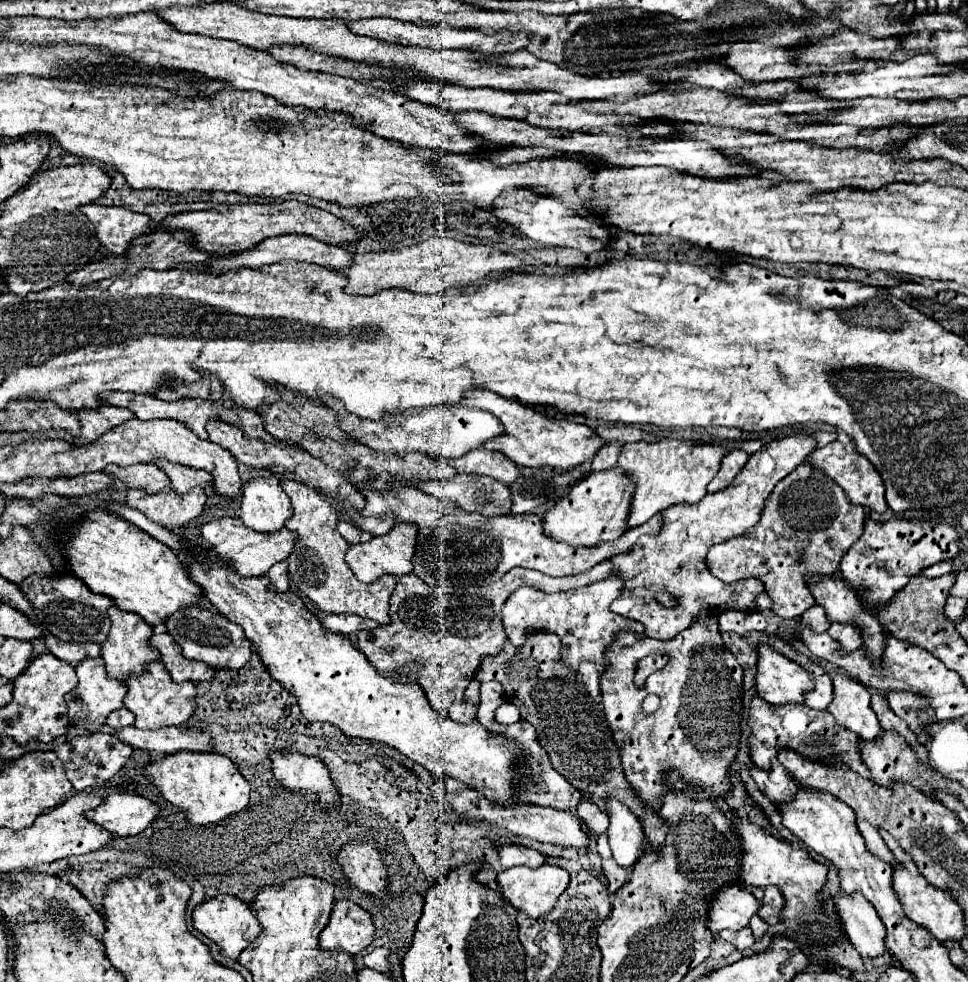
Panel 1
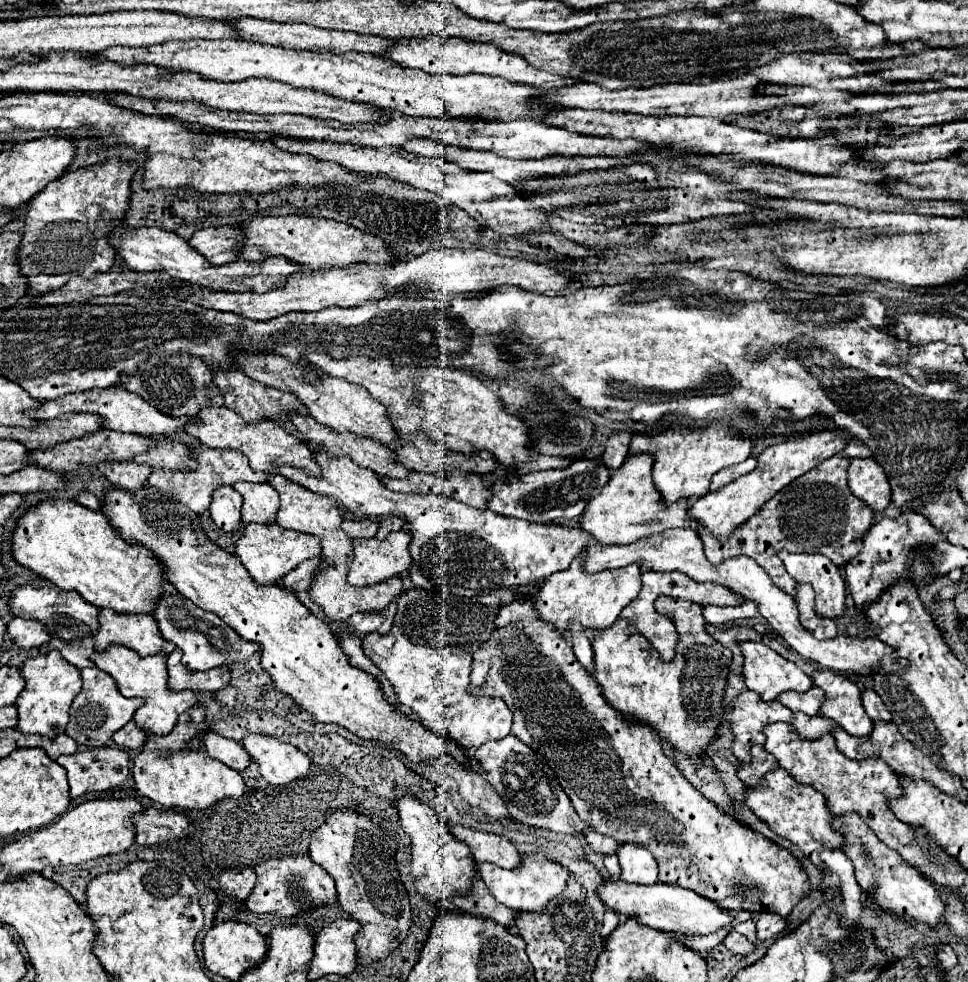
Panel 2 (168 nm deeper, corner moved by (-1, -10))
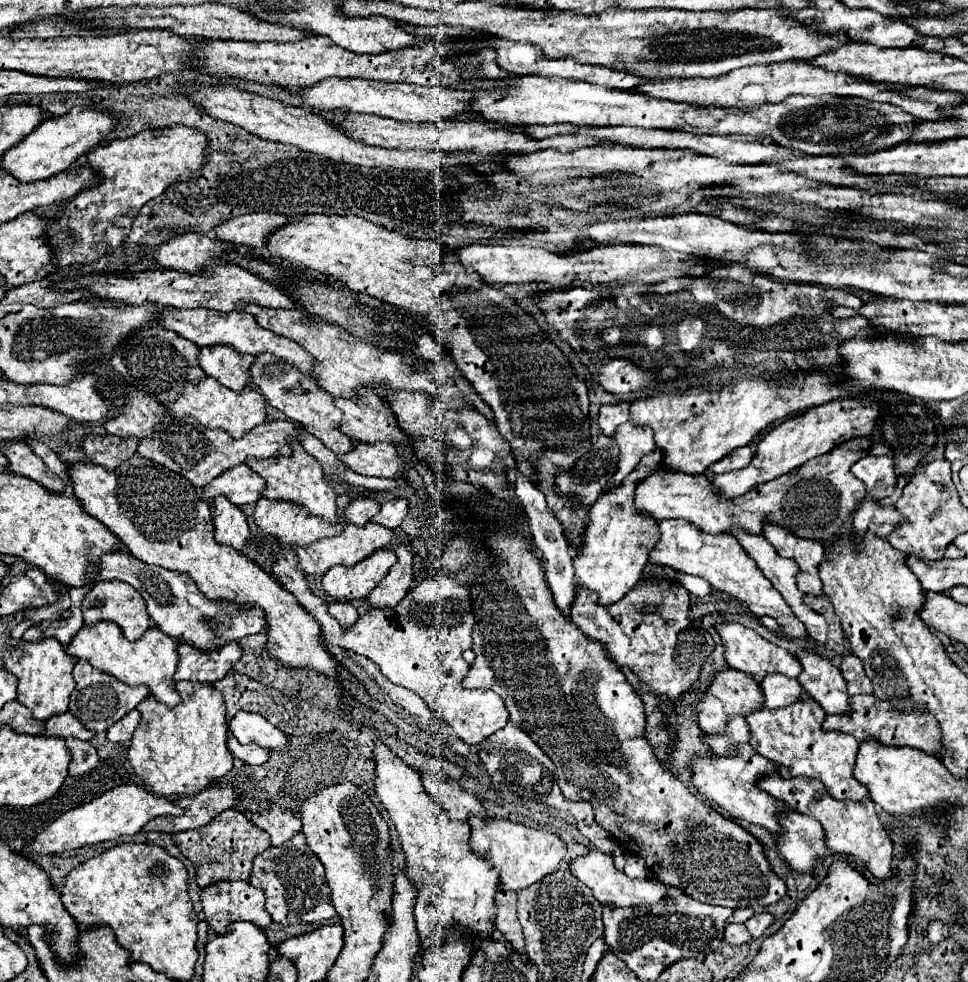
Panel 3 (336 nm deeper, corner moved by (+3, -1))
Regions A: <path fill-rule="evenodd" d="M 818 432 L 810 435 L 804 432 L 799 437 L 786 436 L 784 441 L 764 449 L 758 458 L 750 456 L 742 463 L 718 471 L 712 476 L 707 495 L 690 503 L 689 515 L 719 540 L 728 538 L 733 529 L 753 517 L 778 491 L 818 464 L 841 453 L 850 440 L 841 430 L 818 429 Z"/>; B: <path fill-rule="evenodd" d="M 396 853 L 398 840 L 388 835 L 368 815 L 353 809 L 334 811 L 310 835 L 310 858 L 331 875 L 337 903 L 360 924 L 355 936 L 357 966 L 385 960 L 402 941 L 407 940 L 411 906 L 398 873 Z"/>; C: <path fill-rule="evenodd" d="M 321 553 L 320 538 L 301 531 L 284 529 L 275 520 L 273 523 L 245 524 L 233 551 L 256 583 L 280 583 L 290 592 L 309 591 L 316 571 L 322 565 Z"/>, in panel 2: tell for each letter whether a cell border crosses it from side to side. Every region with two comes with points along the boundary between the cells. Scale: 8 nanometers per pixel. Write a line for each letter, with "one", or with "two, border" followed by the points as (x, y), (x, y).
A: two, border (757, 458), (755, 466), (750, 472), (725, 484), (718, 490), (709, 492)
B: one
C: two, border (319, 556), (311, 556), (302, 561), (289, 571), (280, 582)

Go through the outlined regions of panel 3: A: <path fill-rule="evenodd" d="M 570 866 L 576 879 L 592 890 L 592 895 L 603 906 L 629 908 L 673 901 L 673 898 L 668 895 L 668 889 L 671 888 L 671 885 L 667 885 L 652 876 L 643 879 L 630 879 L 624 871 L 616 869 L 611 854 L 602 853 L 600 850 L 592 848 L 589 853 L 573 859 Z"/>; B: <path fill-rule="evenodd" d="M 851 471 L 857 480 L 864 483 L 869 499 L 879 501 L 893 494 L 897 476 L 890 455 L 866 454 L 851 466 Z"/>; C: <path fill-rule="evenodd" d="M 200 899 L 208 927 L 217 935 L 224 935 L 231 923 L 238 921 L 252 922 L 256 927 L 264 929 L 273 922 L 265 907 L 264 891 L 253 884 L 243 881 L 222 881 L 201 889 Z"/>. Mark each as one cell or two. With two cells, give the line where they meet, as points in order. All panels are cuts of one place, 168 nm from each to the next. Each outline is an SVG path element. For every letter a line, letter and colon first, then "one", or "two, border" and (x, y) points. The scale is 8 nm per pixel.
A: one
B: one
C: one

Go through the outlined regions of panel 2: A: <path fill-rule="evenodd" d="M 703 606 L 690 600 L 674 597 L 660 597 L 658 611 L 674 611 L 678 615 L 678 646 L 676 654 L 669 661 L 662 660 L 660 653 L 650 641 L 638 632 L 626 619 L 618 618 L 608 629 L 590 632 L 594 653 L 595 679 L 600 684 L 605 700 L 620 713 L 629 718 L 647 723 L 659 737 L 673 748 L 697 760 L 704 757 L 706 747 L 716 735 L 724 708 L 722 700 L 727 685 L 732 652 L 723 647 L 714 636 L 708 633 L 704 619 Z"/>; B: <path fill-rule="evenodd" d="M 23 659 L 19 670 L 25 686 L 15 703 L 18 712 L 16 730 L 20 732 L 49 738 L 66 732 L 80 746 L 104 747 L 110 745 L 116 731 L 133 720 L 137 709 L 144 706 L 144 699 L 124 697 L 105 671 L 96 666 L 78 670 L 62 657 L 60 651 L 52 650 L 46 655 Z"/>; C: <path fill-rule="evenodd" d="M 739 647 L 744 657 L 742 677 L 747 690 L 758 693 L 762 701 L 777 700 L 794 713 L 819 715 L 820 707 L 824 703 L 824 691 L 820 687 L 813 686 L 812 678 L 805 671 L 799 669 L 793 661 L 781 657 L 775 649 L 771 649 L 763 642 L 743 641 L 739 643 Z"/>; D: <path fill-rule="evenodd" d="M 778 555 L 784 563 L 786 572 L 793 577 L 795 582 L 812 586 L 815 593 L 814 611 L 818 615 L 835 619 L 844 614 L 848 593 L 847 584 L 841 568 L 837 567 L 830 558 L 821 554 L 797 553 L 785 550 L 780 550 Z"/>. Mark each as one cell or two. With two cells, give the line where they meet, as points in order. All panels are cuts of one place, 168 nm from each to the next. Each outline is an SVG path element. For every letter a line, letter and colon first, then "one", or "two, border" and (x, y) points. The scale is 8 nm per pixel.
A: one
B: two, border (80, 670), (81, 689), (72, 700), (68, 709), (68, 721), (65, 731)
C: two, border (813, 686), (803, 691), (784, 690), (777, 699)
D: one

